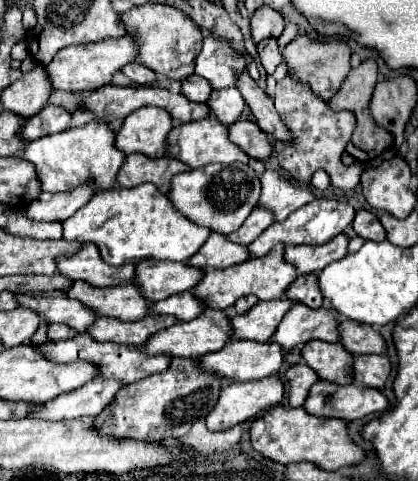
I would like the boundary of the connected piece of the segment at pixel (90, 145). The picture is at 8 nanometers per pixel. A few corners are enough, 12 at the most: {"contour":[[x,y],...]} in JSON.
{"contour":[[93,121],[29,141],[41,191],[115,187],[125,155]]}

